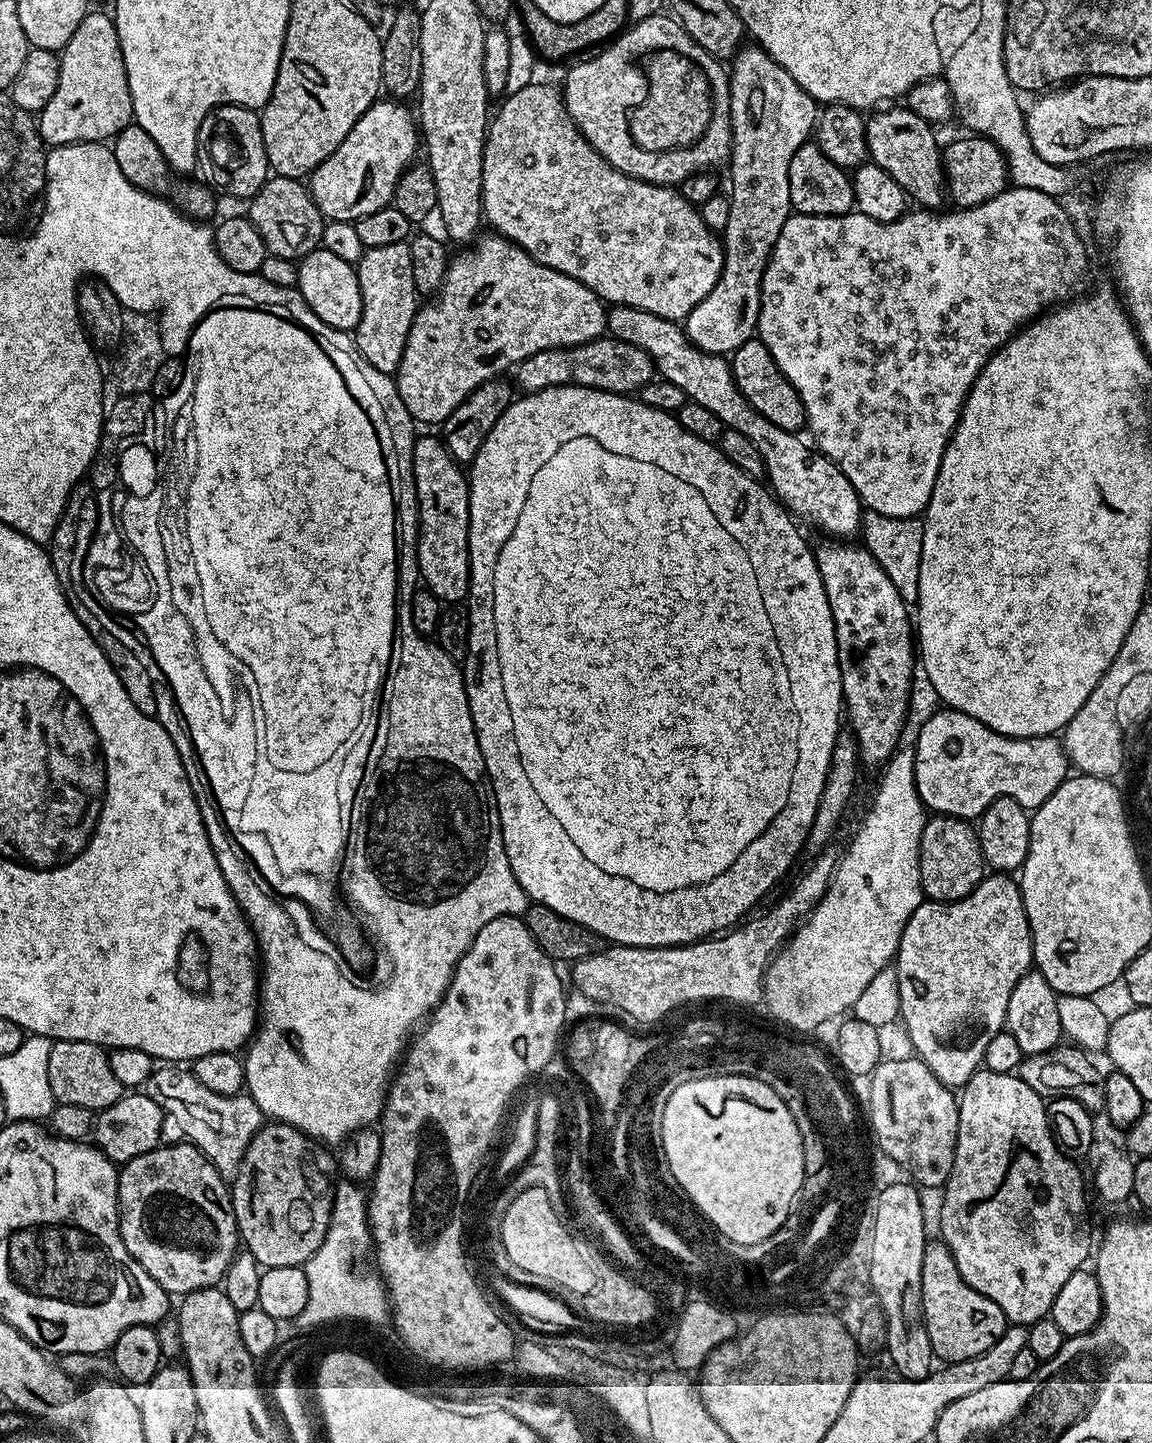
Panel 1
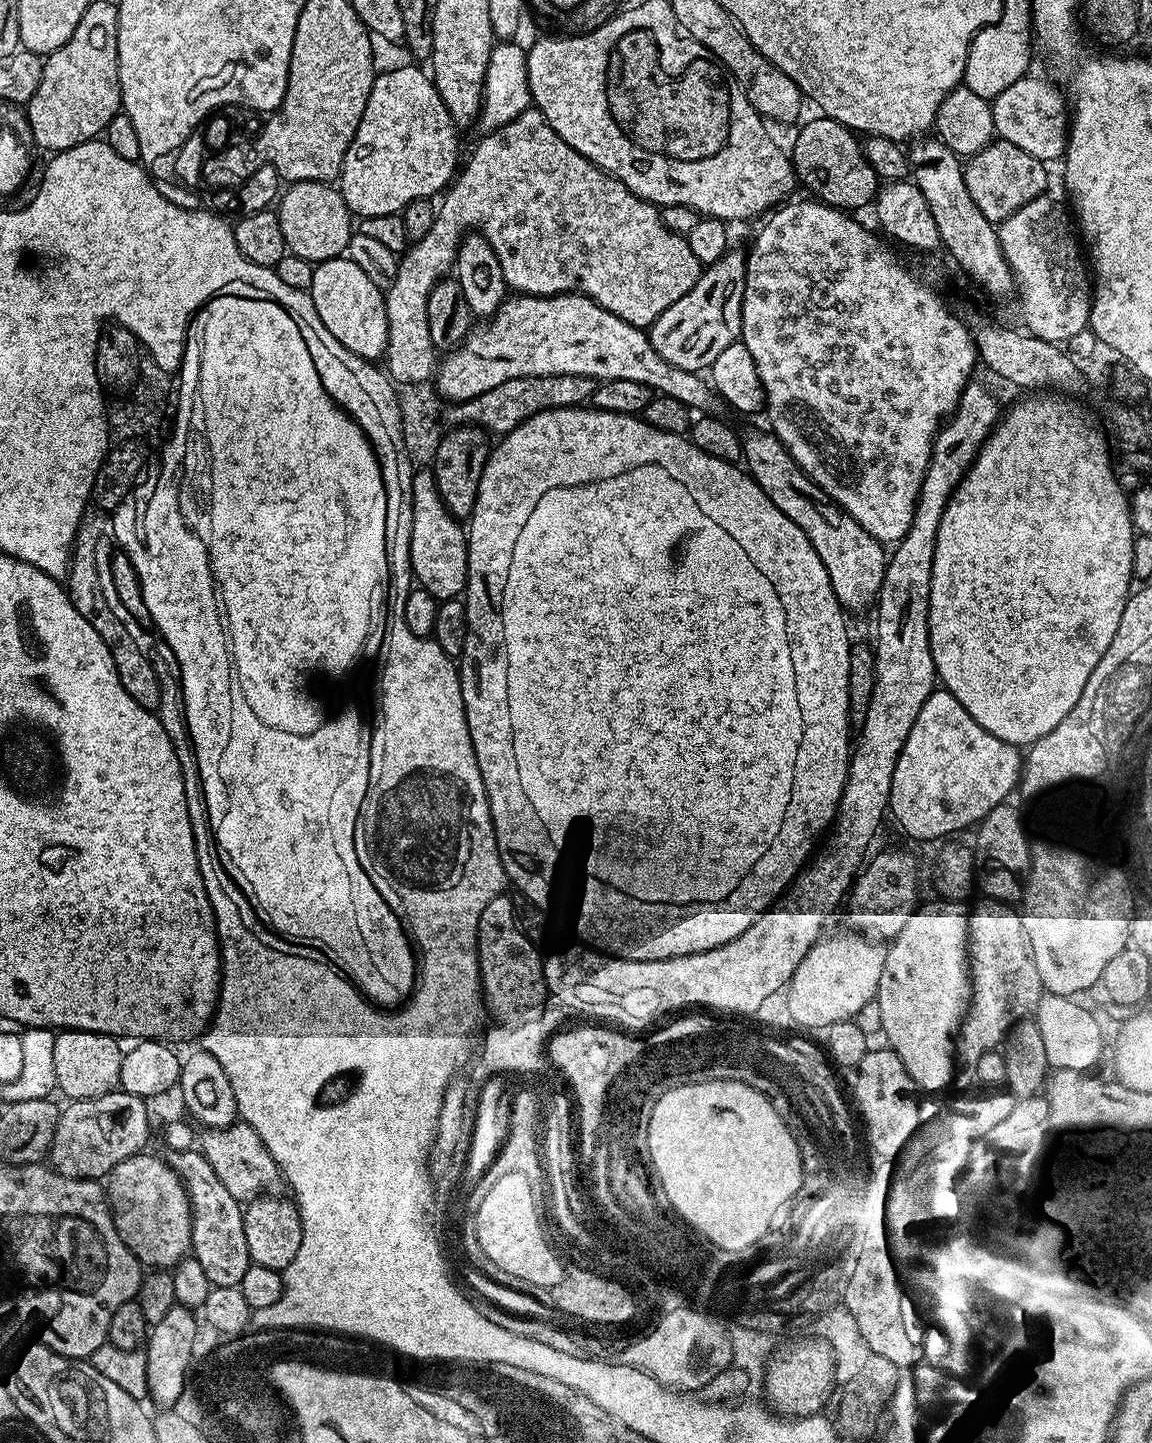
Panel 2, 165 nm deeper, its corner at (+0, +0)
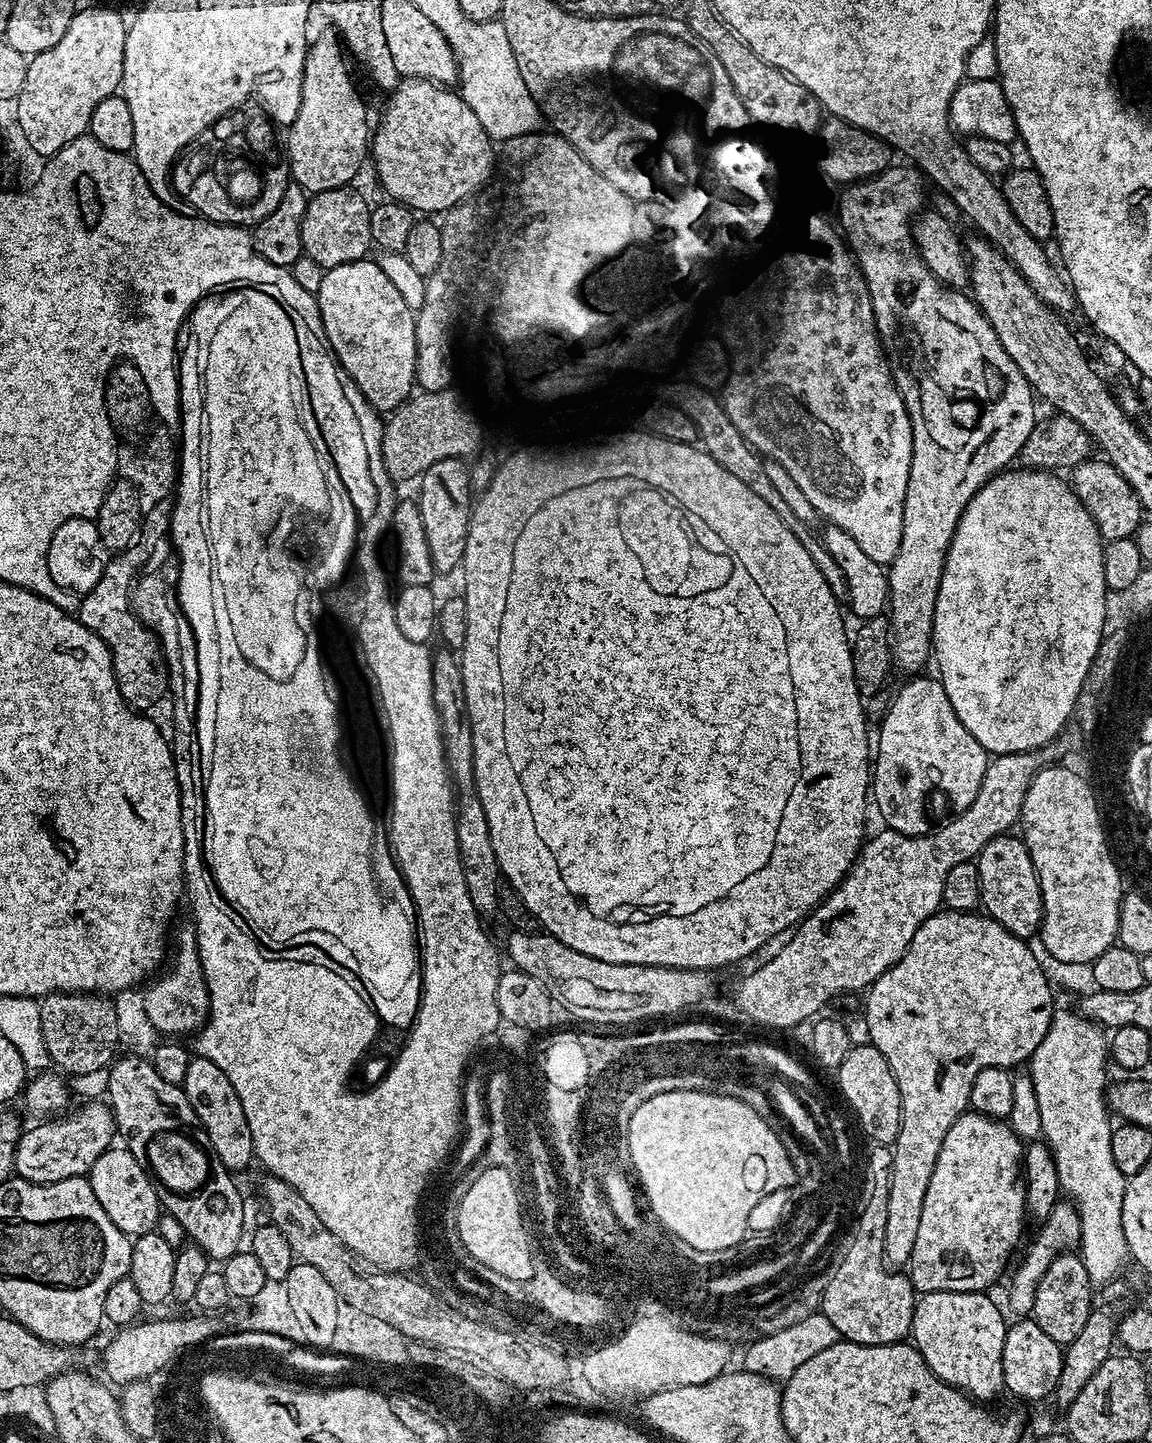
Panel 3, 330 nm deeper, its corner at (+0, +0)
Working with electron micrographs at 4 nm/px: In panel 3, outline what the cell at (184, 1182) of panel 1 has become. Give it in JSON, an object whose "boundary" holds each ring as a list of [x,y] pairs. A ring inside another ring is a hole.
{"boundary":[[[113,1146],[105,1150],[98,1158],[98,1162],[94,1162],[94,1166],[88,1172],[86,1179],[94,1190],[94,1198],[98,1198],[102,1210],[106,1210],[106,1218],[110,1218],[110,1222],[114,1222],[114,1226],[118,1226],[118,1230],[122,1230],[128,1237],[141,1236],[153,1231],[159,1225],[162,1209],[156,1188],[152,1184],[152,1178],[148,1171],[140,1165],[138,1158],[134,1158],[134,1154],[128,1152],[127,1147]]]}

